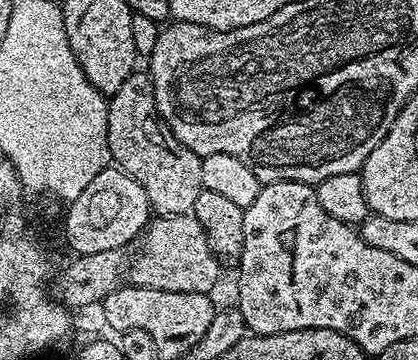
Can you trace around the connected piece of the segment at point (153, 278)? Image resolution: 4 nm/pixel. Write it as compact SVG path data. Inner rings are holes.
M194 213L152 217L148 221L145 233L138 239L138 246L139 251L133 254L133 265L129 270L129 278L134 285L157 288L165 292L193 292L194 294L210 295L211 289L219 282L221 260L215 255L213 248L209 248L205 228L201 228Z

